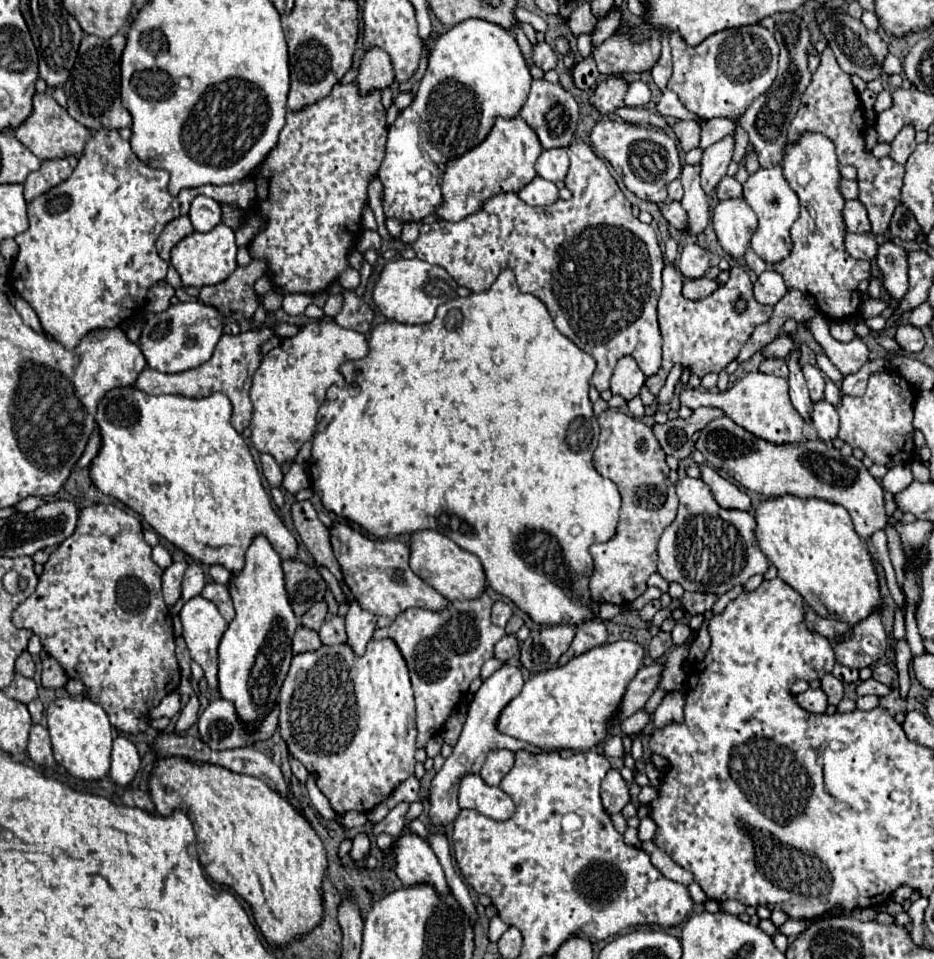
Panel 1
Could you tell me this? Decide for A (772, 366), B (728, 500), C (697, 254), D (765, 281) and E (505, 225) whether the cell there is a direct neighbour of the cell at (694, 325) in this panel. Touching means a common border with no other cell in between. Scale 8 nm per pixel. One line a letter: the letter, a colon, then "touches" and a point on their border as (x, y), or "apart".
A: apart
B: apart
C: touches (679, 270)
D: touches (758, 300)
E: touches (658, 323)

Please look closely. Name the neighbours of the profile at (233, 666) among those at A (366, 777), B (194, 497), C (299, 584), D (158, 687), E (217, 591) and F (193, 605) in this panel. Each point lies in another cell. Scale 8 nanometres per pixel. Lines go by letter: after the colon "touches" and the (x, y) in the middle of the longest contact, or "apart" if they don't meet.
A: touches (284, 678)
B: touches (250, 544)
C: touches (286, 591)
D: apart
E: touches (232, 603)
F: touches (217, 657)

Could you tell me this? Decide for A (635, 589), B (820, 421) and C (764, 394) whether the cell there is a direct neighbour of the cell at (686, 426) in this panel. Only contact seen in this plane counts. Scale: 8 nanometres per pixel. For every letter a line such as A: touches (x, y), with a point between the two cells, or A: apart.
A: touches (658, 441)
B: apart
C: touches (710, 407)

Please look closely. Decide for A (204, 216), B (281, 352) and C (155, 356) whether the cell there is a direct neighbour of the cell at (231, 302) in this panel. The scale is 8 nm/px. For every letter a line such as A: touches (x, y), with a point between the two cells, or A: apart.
A: apart
B: apart
C: touches (215, 307)

